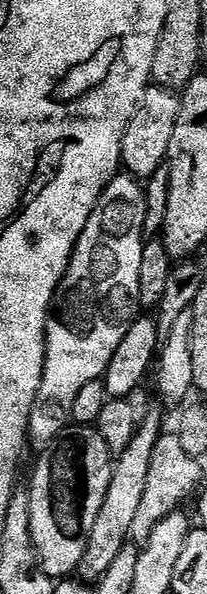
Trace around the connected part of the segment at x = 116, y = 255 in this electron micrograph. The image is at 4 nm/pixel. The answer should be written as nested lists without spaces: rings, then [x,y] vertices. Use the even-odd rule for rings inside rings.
[[[129,175],[113,177],[76,243],[68,271],[54,293],[52,312],[46,318],[44,375],[30,408],[28,434],[38,447],[49,445],[67,432],[76,395],[80,395],[86,384],[101,381],[108,363],[112,363],[112,355],[116,355],[116,347],[120,347],[124,335],[128,335],[128,327],[140,316],[140,259],[147,236],[145,218],[143,182]]]

